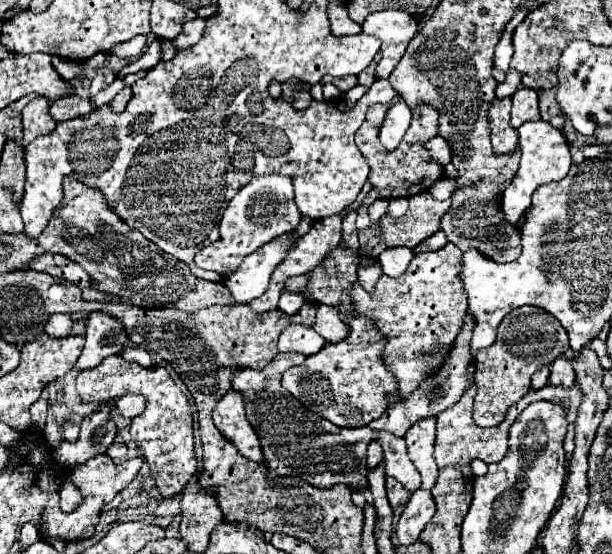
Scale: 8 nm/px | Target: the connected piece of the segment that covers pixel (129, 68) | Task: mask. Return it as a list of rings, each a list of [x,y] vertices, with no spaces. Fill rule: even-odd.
[[[157,38],[157,40],[151,42],[151,50],[147,50],[141,58],[137,58],[135,62],[129,62],[125,68],[121,68],[117,76],[123,78],[123,76],[127,76],[127,74],[131,74],[131,72],[139,72],[139,70],[143,70],[143,68],[151,68],[151,66],[155,66],[159,60],[161,60],[161,40]]]

